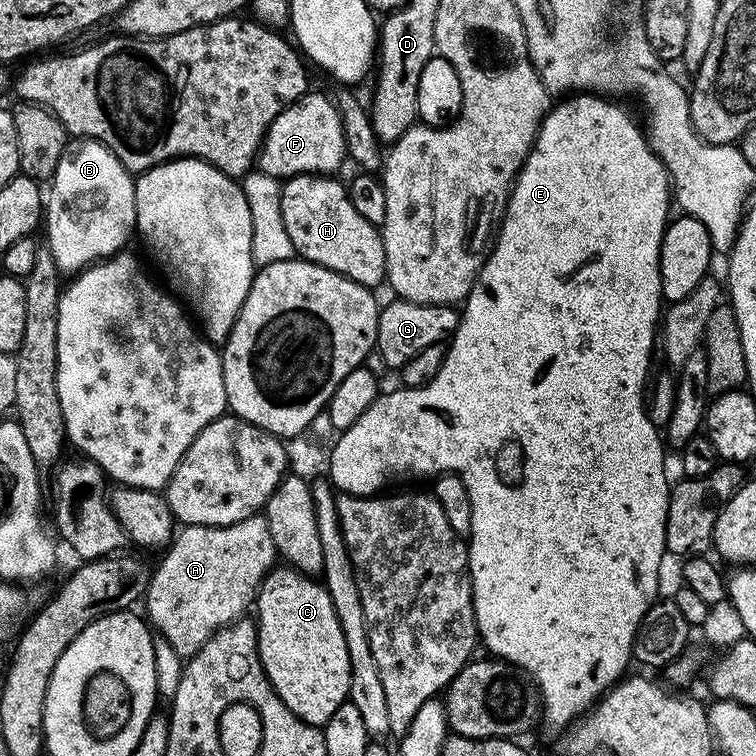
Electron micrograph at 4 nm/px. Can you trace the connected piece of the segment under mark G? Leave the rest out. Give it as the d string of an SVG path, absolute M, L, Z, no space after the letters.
M397 298L390 306L380 309L375 350L382 354L388 370L399 370L414 354L426 350L426 346L451 341L460 325L461 313L450 304L419 304Z

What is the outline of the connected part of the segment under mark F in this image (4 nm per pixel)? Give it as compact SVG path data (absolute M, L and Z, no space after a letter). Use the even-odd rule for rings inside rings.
M309 90L301 100L295 100L274 122L270 122L268 132L260 147L259 171L270 174L283 182L294 176L305 174L336 174L346 164L346 134L342 128L342 118L331 95Z

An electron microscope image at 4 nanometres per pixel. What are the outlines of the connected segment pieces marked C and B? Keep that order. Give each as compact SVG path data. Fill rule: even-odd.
M273 567L268 577L260 583L260 590L254 601L254 619L258 638L256 653L260 655L264 672L278 698L282 698L282 702L286 702L292 713L302 718L302 722L324 725L330 714L334 714L334 710L338 710L338 706L348 700L350 654L346 650L346 638L342 634L338 614L334 614L334 602L330 602L330 594L324 589L323 583L295 568Z
M83 138L69 143L58 162L58 170L52 176L50 187L52 189L46 192L46 246L52 251L54 262L60 267L61 273L79 273L90 264L117 255L127 245L124 243L128 235L133 235L136 227L136 186L133 173L122 166L122 162L109 148L97 140Z

